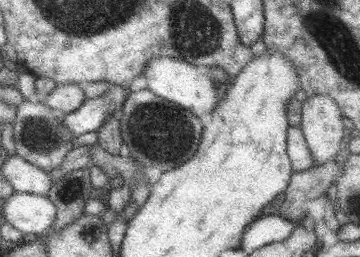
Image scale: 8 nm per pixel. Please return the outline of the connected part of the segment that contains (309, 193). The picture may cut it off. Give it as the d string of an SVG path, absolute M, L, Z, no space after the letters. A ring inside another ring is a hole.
M331 159L322 166L311 167L301 172L293 171L287 189L283 192L285 198L278 208L279 215L283 215L287 220L304 220L303 207L305 207L305 203L326 195L329 186L341 176L341 169L342 165L337 165L335 160Z

